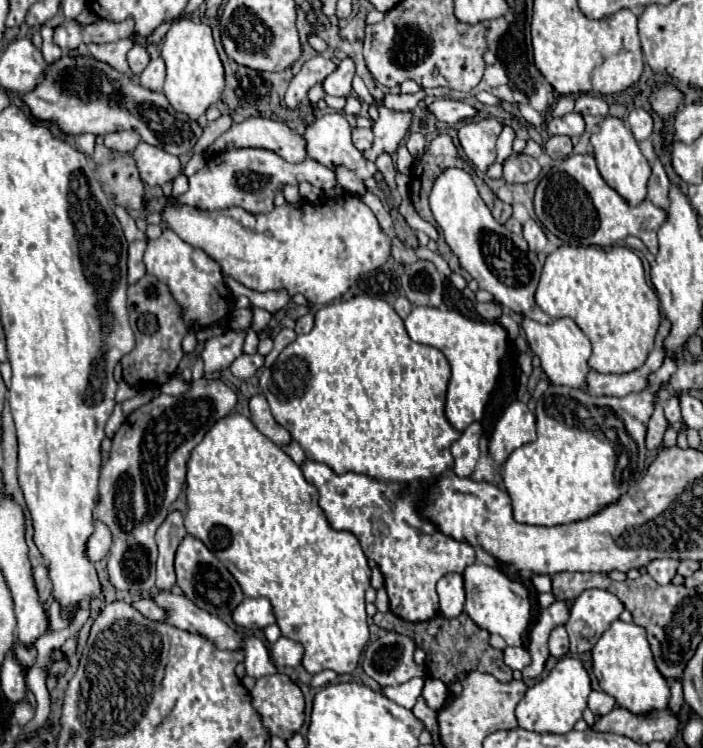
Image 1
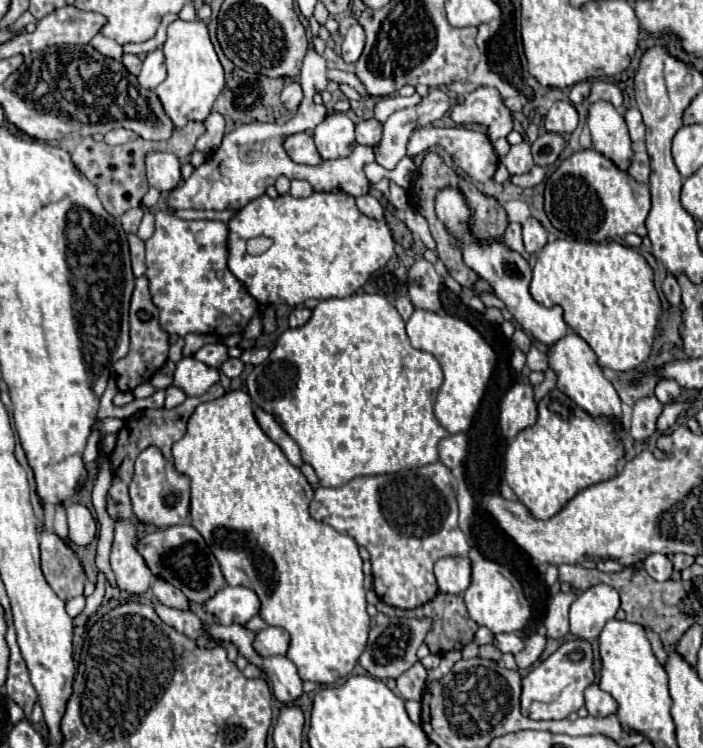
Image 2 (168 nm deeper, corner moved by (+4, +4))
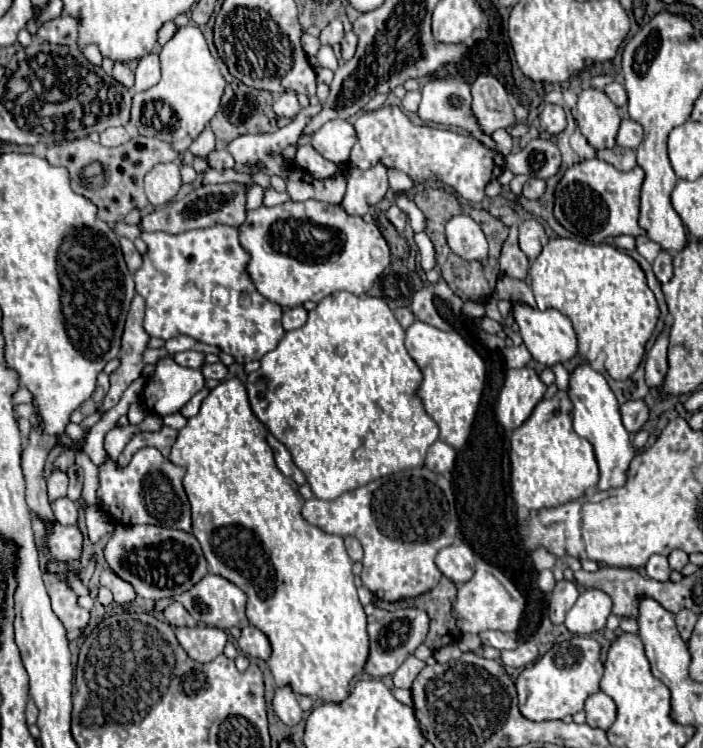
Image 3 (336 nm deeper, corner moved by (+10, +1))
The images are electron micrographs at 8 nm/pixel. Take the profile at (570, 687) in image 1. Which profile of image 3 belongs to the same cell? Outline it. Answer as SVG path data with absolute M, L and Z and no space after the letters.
M572 637L570 641L554 645L540 661L526 667L516 679L520 713L530 721L548 721L582 711L584 699L600 691L598 683L602 671L600 645L592 637Z

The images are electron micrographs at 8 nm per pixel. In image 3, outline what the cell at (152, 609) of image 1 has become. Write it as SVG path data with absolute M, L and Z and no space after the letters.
M174 627L176 639L182 649L200 663L208 663L218 657L226 647L226 633L218 627Z

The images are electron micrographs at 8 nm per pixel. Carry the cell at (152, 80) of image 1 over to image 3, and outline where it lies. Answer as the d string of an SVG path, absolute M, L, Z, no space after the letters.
M148 53L148 55L140 57L134 73L136 73L136 85L134 85L134 91L136 91L136 93L154 87L154 85L160 81L158 55L156 55L156 53Z

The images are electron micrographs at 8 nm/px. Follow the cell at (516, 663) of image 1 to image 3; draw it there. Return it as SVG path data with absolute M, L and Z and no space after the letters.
M484 631L480 635L480 639L482 639L484 647L494 647L494 649L500 649L500 651L516 647L516 639L508 633L502 633L502 631Z

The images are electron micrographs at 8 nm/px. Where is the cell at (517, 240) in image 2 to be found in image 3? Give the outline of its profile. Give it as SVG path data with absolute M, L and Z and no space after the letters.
M518 225L510 227L510 235L504 241L502 255L500 255L500 270L508 277L514 279L526 279L528 273L528 259L518 249Z

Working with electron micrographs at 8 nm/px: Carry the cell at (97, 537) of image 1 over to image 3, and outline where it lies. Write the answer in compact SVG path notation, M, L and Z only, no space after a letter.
M68 497L54 501L52 511L60 525L76 525L78 523L78 505L72 503Z

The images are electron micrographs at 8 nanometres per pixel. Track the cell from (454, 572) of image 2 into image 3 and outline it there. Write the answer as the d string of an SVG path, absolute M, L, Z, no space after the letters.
M450 545L436 555L436 567L452 583L462 585L474 575L474 553L468 545Z

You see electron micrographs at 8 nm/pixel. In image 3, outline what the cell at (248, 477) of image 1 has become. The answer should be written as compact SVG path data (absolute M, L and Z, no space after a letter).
M234 377L234 379L228 379L228 381L220 383L218 387L214 387L210 391L210 395L202 401L198 415L190 417L188 423L178 431L178 439L176 439L176 443L172 445L172 451L170 451L170 461L174 465L180 465L180 467L186 469L184 489L186 489L186 495L188 495L190 507L192 507L192 533L202 545L202 551L204 551L204 557L208 561L210 573L228 579L230 583L234 583L236 587L240 587L248 595L246 615L248 615L248 619L250 619L250 623L254 627L258 627L262 633L268 635L268 639L272 643L272 657L268 661L268 667L270 667L270 671L274 675L276 685L288 685L290 683L294 693L310 695L310 697L316 697L316 699L338 703L338 701L346 699L348 685L350 685L352 677L362 671L362 667L366 663L366 657L368 657L366 615L364 615L362 603L358 601L358 595L356 595L356 585L354 585L354 575L352 575L352 559L348 557L346 547L344 547L344 539L340 535L328 535L322 529L318 529L318 527L314 527L314 525L310 525L308 521L302 519L300 509L302 509L304 499L298 493L298 485L294 481L290 481L290 477L286 477L276 467L274 453L272 453L270 445L266 443L266 433L268 433L266 425L262 425L258 421L258 417L250 409L244 385L240 383L240 379Z

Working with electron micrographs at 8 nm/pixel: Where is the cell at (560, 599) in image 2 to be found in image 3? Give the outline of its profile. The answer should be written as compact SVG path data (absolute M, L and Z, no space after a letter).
M564 579L558 581L554 591L552 591L552 595L550 595L550 609L548 609L550 621L554 625L562 625L566 611L576 603L576 599L578 599L576 583L564 581Z

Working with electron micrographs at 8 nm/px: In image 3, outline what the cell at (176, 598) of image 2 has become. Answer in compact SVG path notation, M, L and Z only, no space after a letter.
M170 603L164 611L162 611L162 615L166 617L166 621L174 627L174 625L180 625L180 627L194 627L196 625L196 621L190 617L190 613L180 605L180 603Z

